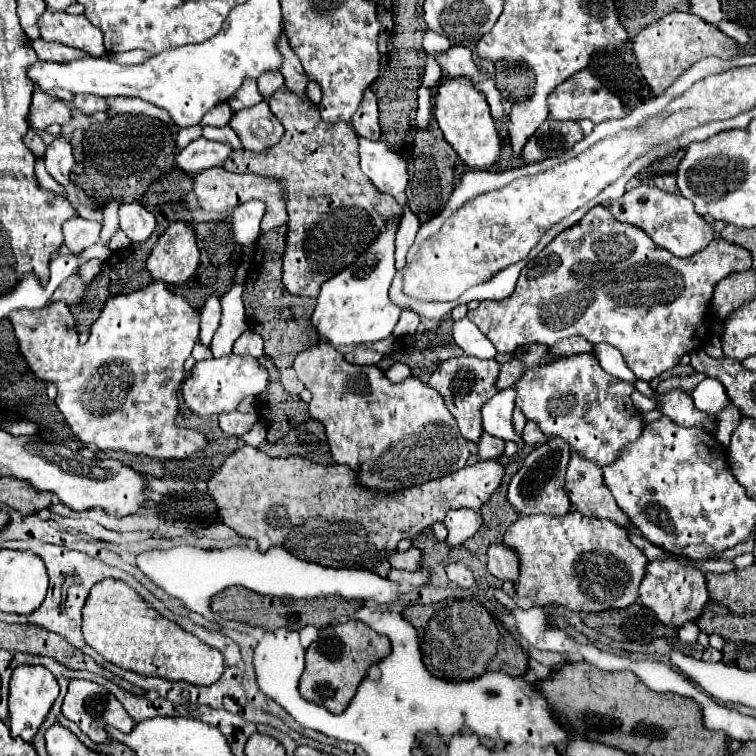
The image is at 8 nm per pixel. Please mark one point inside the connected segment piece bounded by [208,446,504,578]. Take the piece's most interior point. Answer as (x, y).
(317, 513)

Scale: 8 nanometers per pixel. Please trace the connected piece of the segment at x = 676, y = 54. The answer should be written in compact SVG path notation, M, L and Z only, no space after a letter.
M670 12L662 16L654 24L646 26L636 36L636 40L632 40L632 44L634 44L632 52L638 60L638 66L652 94L660 94L666 86L670 86L672 80L676 80L684 70L688 70L700 58L706 56L732 58L738 54L738 44L730 36L720 32L714 24L708 24L706 20L688 12Z

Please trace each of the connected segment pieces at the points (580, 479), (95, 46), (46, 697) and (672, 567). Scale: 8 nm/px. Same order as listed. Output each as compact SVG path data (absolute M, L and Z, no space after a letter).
M572 454L566 470L566 494L574 506L574 510L584 516L598 516L604 520L612 520L624 530L630 530L630 518L616 506L614 496L604 484L602 468L582 456Z
M44 12L38 18L42 40L60 42L64 46L80 48L90 56L106 56L102 32L94 28L84 16L72 16L66 12Z
M18 666L12 672L10 680L10 696L8 696L8 710L10 710L10 732L14 738L22 738L32 742L38 728L42 726L46 714L50 712L54 700L58 698L58 682L44 666Z
M674 560L650 562L648 568L646 568L646 576L644 576L642 584L640 584L640 600L666 626L680 628L686 622L696 622L698 616L702 614L702 608L708 602L708 590L706 590L704 574L700 570L696 570L696 568L680 566Z

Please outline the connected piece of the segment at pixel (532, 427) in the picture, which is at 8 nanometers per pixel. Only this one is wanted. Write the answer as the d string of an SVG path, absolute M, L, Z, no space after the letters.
M526 422L526 428L524 428L522 438L524 438L524 442L526 442L530 448L542 446L542 444L546 442L546 436L540 432L540 428L538 428L534 422Z

